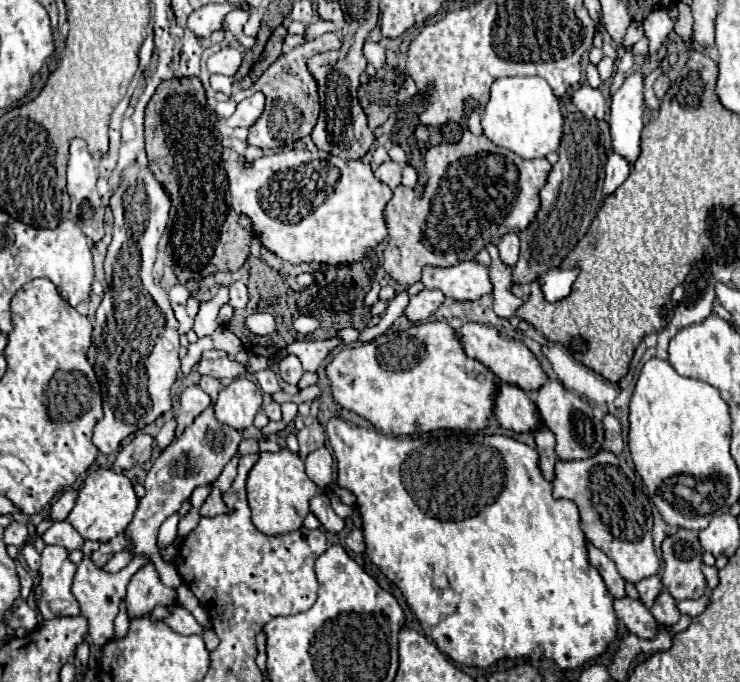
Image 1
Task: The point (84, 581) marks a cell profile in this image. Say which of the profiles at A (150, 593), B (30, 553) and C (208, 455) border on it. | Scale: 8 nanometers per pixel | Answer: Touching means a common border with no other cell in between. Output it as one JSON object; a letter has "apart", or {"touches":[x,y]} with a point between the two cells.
{"A":{"touches":[132,578]},"B":"apart","C":{"touches":[145,555]}}

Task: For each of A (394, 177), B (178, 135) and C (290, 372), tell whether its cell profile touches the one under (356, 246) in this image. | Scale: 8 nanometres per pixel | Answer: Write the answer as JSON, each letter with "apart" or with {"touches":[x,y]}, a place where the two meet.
{"A":{"touches":[380,180]},"B":{"touches":[228,191]},"C":"apart"}

